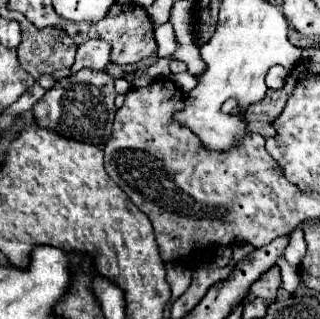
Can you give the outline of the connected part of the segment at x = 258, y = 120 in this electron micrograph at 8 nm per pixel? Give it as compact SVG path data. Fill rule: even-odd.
M268 89L266 97L258 103L254 103L246 113L248 131L260 133L262 137L272 137L276 133L272 123L282 113L284 105L286 105L284 89Z

